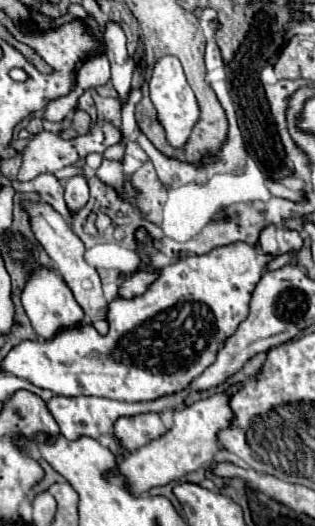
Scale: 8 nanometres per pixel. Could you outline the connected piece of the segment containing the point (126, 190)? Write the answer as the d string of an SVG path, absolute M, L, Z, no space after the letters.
M103 159L101 167L97 169L95 175L97 175L105 185L113 187L115 193L117 193L121 199L125 199L125 201L129 201L129 203L133 203L133 205L137 203L139 191L131 185L131 175L123 171L123 163L121 163L121 161Z

